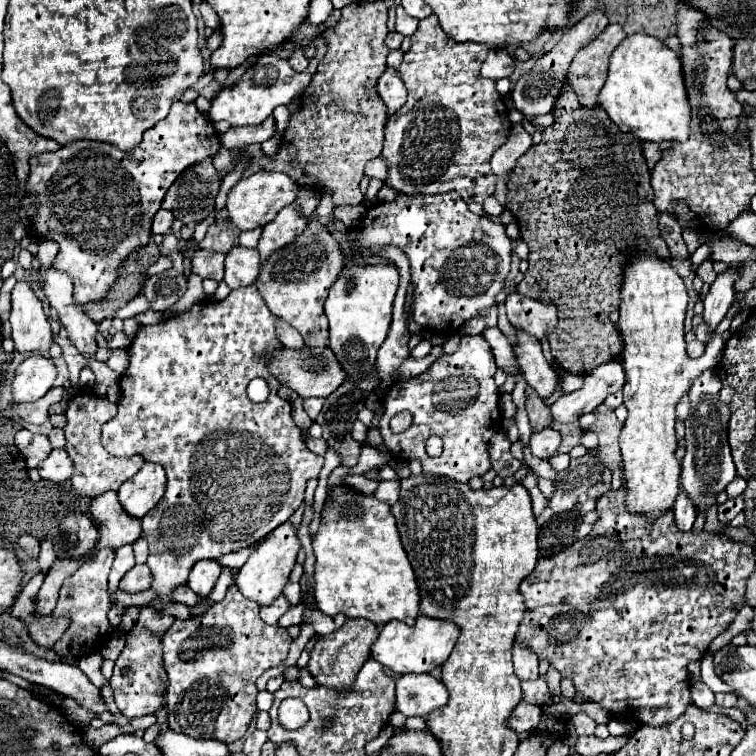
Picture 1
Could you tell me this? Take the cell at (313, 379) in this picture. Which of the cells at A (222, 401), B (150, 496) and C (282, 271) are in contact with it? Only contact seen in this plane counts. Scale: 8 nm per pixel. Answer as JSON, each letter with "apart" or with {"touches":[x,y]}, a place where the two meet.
{"A":{"touches":[272,374]},"B":"apart","C":{"touches":[315,345]}}

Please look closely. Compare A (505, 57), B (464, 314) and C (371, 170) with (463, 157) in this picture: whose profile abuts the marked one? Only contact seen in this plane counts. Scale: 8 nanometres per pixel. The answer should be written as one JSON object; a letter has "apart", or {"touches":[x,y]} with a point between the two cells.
{"A":{"touches":[481,66]},"B":{"touches":[435,194]},"C":{"touches":[386,167]}}

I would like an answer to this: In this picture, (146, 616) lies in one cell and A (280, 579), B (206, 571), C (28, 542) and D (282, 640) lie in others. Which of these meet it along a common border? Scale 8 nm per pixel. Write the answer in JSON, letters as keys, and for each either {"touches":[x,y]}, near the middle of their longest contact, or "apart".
{"A":"apart","B":"apart","C":"apart","D":{"touches":[170,626]}}

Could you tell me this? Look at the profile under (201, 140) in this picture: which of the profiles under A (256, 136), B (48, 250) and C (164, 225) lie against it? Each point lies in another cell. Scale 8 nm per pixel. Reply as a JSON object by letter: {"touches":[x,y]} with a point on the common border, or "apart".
{"A":{"touches":[220,140]},"B":{"touches":[56,242]},"C":{"touches":[152,219]}}

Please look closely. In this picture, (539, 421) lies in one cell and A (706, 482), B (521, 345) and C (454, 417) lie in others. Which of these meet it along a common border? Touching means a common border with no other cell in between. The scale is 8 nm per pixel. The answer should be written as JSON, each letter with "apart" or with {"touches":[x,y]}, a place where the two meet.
{"A":"apart","B":{"touches":[535,392]},"C":"apart"}

